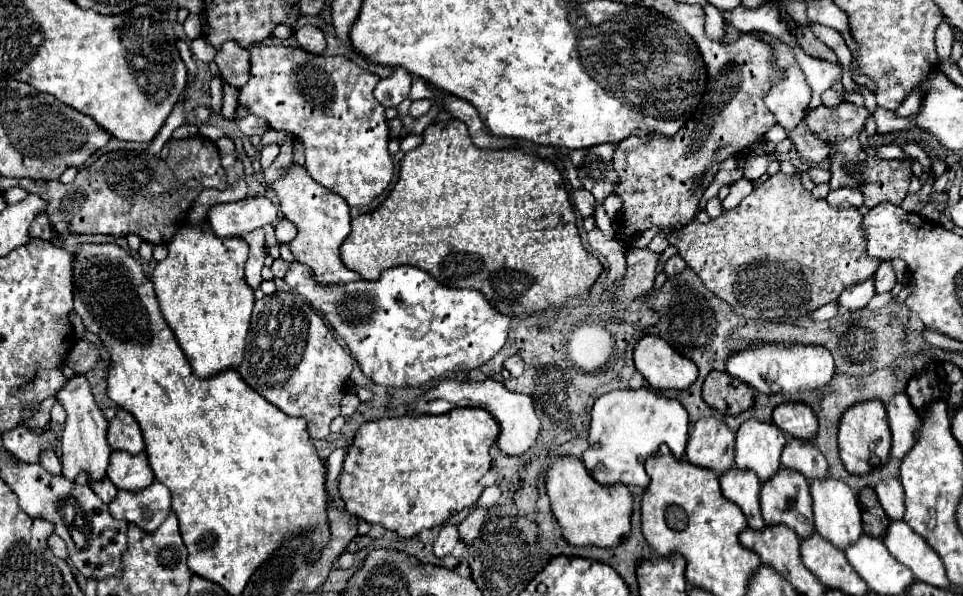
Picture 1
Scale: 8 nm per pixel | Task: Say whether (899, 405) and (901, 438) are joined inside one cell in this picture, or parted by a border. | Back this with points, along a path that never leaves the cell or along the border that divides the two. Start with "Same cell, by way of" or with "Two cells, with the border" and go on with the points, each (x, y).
Same cell, by way of (903, 421)

